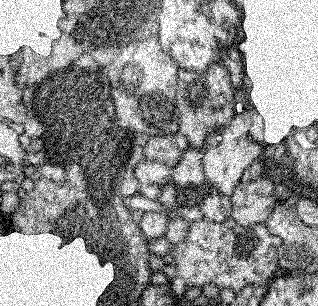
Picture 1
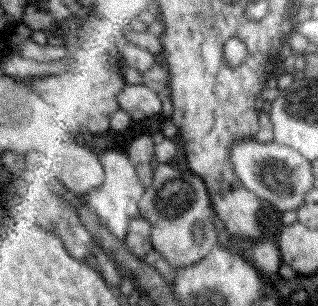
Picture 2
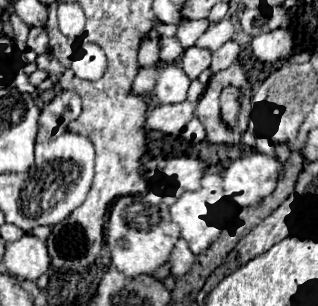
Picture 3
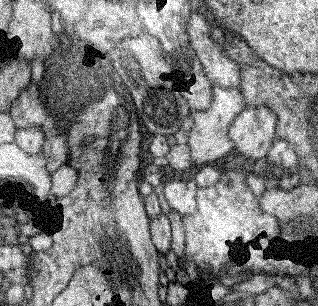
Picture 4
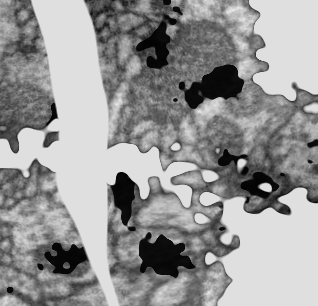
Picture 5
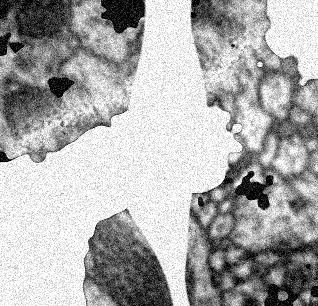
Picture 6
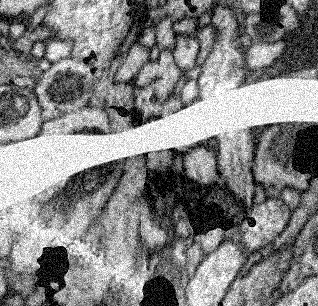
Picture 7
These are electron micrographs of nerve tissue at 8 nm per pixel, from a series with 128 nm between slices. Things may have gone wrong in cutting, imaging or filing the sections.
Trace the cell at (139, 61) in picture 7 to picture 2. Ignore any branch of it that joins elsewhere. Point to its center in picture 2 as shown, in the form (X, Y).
(151, 43)

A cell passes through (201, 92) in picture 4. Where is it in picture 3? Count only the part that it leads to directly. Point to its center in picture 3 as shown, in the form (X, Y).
(181, 259)

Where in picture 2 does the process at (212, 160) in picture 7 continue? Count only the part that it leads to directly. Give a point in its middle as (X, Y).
(120, 122)

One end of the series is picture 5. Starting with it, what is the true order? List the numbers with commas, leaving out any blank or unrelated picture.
5, 1, 6, 4, 2, 3, 7

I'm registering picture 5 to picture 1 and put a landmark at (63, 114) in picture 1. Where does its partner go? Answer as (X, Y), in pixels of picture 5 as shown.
(200, 58)

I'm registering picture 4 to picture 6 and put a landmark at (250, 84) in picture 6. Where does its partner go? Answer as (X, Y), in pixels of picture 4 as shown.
(222, 114)

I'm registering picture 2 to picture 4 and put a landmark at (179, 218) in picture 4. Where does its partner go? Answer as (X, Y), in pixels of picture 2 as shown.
(127, 76)

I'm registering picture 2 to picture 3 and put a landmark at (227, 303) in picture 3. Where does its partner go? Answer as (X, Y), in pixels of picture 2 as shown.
(92, 296)

